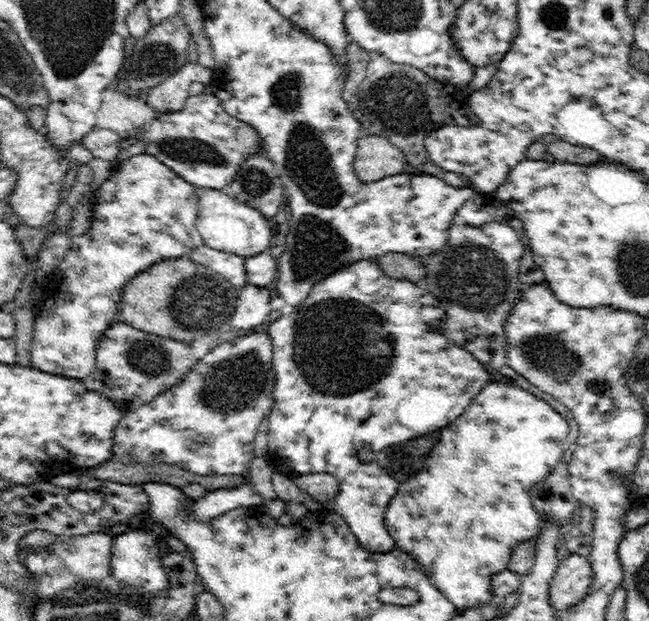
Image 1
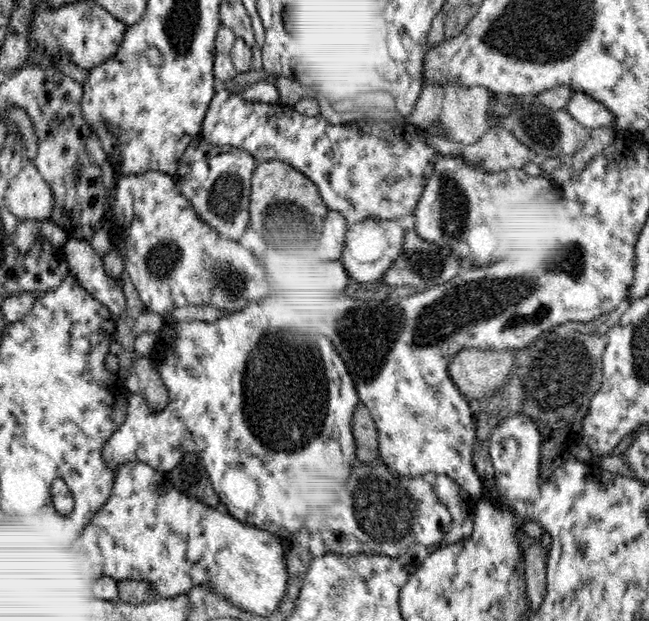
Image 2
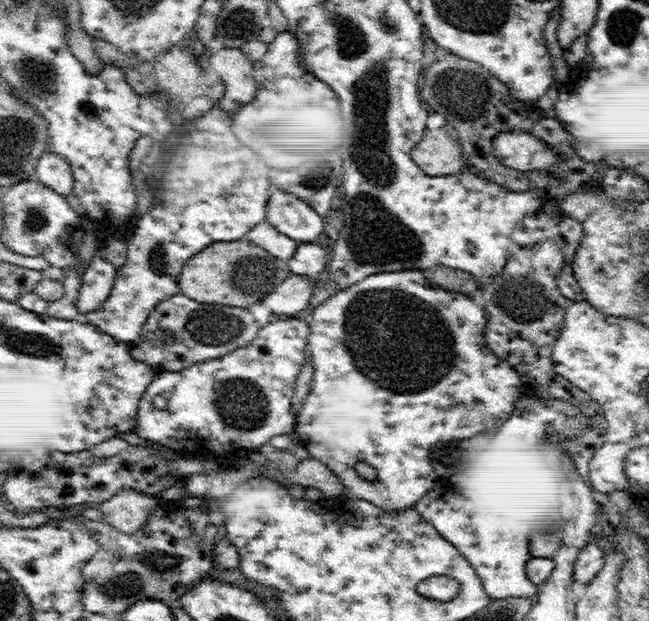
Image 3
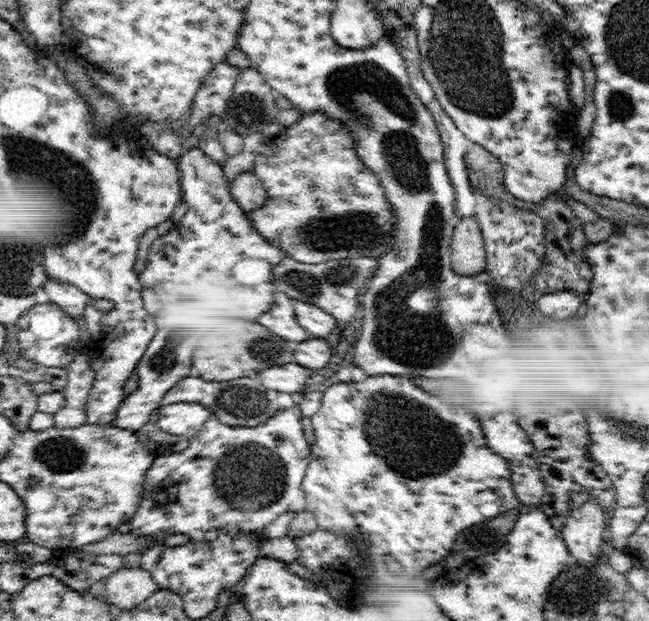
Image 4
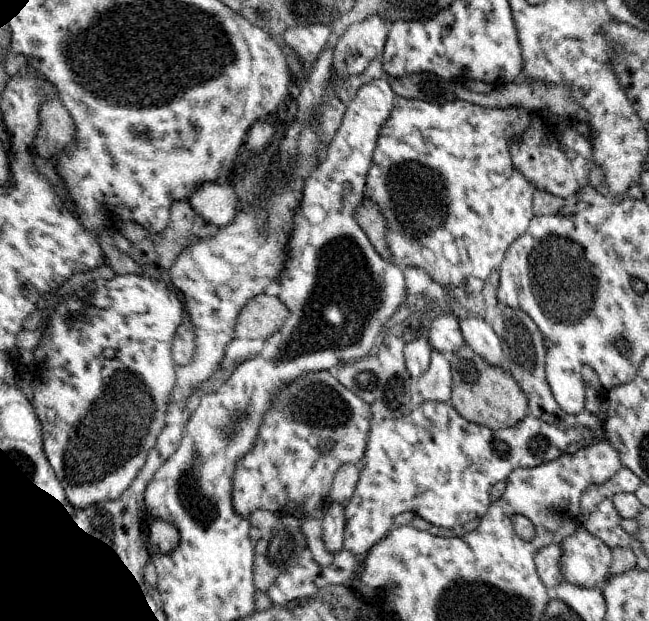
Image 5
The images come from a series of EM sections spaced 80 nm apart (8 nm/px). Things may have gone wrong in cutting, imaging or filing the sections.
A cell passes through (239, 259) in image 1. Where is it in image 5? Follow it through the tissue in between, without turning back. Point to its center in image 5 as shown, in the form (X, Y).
(435, 384)

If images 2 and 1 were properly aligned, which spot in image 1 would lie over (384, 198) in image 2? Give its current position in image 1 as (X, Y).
(181, 206)

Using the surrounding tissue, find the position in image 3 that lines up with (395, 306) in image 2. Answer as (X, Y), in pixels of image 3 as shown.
(351, 202)

